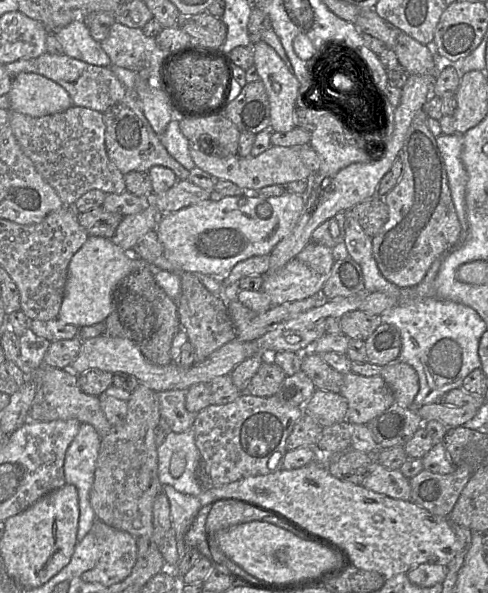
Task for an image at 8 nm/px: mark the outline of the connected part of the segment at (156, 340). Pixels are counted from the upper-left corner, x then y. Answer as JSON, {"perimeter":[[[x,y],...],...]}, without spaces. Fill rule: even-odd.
{"perimeter":[[[152,266],[137,269],[115,288],[112,310],[104,323],[105,331],[101,335],[131,340],[153,364],[167,365],[172,362],[172,340],[181,328],[178,305],[177,301],[169,297],[155,282],[155,270]]]}

